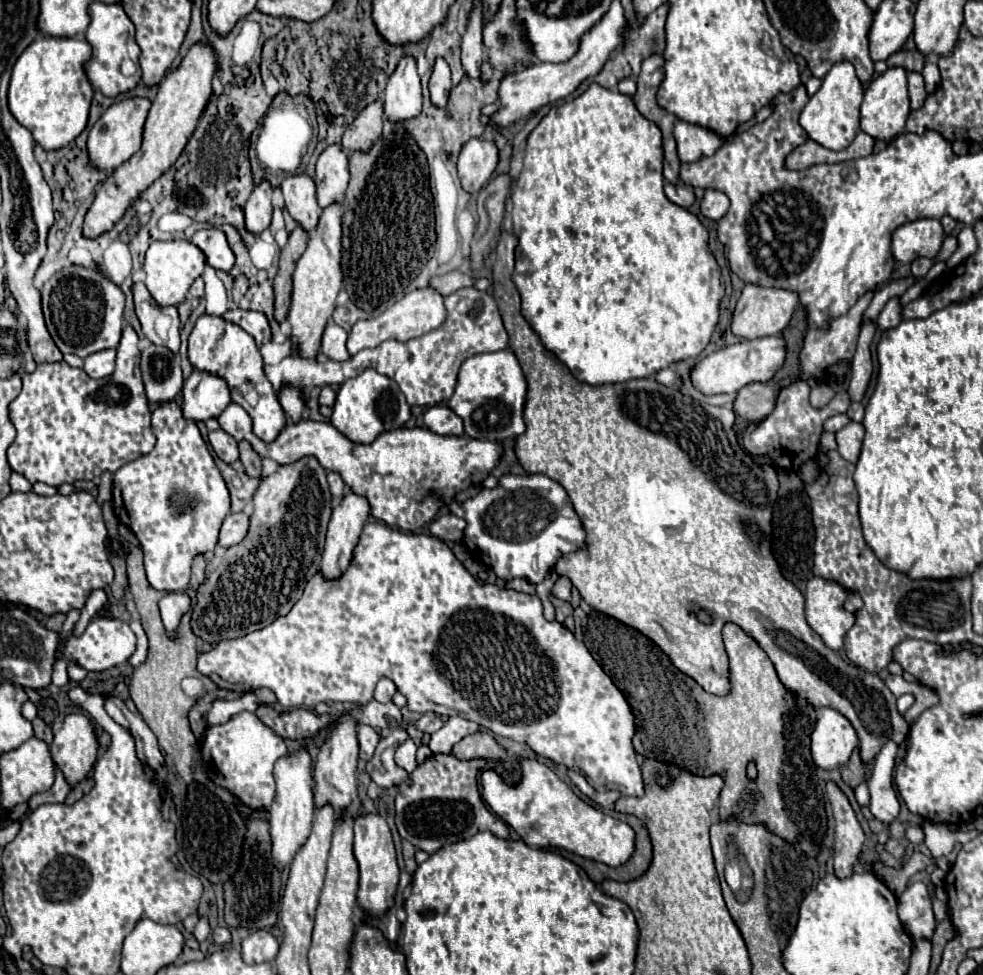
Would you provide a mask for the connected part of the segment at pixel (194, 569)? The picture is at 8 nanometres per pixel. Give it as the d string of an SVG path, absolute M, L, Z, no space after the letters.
M196 557L196 561L193 561L191 567L190 583L184 589L184 593L188 593L194 603L196 603L196 591L202 581L204 581L204 557Z

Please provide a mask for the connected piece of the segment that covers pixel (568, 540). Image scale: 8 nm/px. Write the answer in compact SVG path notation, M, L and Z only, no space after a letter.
M504 475L494 489L482 489L464 505L452 501L448 507L468 523L464 543L470 555L486 563L504 581L522 577L536 585L562 555L586 547L586 529L566 489L544 475Z

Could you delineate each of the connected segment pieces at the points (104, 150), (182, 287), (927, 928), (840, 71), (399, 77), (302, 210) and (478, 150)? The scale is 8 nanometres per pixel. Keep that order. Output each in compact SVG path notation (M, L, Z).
M136 97L136 99L124 99L122 103L112 105L90 129L88 133L88 163L94 169L100 171L112 171L126 163L142 143L142 127L146 121L150 109L150 101Z
M154 241L144 261L144 273L146 273L144 285L148 287L150 295L158 305L178 307L186 299L186 293L190 291L190 285L194 283L194 279L202 275L204 267L206 267L206 261L202 251L190 241Z
M922 881L912 883L898 897L898 917L914 941L932 937L936 929L936 921L932 915L930 893Z
M836 63L828 71L828 75L824 77L820 91L816 95L812 95L810 101L806 103L806 107L802 109L800 125L804 127L808 137L812 141L816 141L818 145L832 149L832 151L846 149L860 129L862 97L864 97L864 91L862 91L862 85L858 81L856 73L854 73L852 63Z
M404 57L384 89L384 113L392 123L400 123L418 117L420 111L422 91L416 61L412 57Z
M290 175L282 181L282 195L286 209L292 219L306 231L314 231L320 217L320 207L316 205L316 185L308 175Z
M470 139L458 157L458 177L466 193L478 193L498 163L498 149L490 141Z

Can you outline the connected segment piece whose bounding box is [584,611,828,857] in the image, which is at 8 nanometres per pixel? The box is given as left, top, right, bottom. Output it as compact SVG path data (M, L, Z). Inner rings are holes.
M592 611L588 615L584 641L586 645L594 645L600 665L608 675L612 675L616 687L622 689L632 705L638 723L638 731L634 735L636 753L640 753L644 759L654 759L656 755L656 759L678 765L700 777L720 775L724 779L724 789L720 793L722 821L736 819L750 825L764 825L770 833L780 835L792 845L798 845L798 851L802 851L806 857L816 857L822 851L822 841L828 829L824 789L818 783L816 765L808 749L810 733L816 723L816 711L806 701L800 701L784 689L768 655L738 625L728 623L722 630L723 642L732 663L732 693L728 697L706 693L694 679L674 669L650 639L628 625L620 625L620 621ZM750 761L756 763L756 779L746 777L746 767Z

